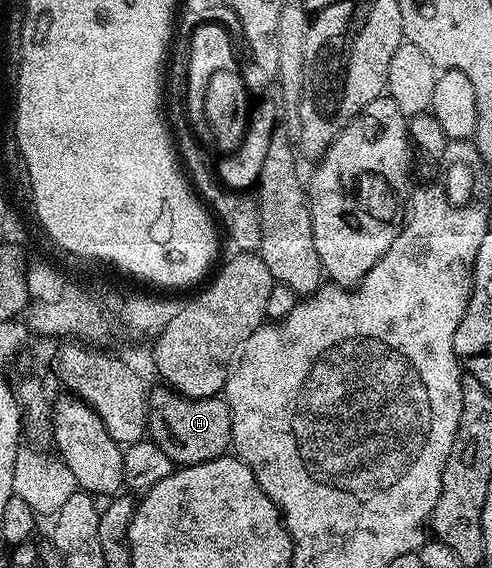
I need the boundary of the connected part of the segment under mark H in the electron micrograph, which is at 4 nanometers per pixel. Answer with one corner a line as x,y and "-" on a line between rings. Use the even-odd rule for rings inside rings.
171,389
163,390
156,395
156,407
169,433
176,438
163,440
162,443
173,464
205,463
229,450
232,442
232,414
223,398
185,399

